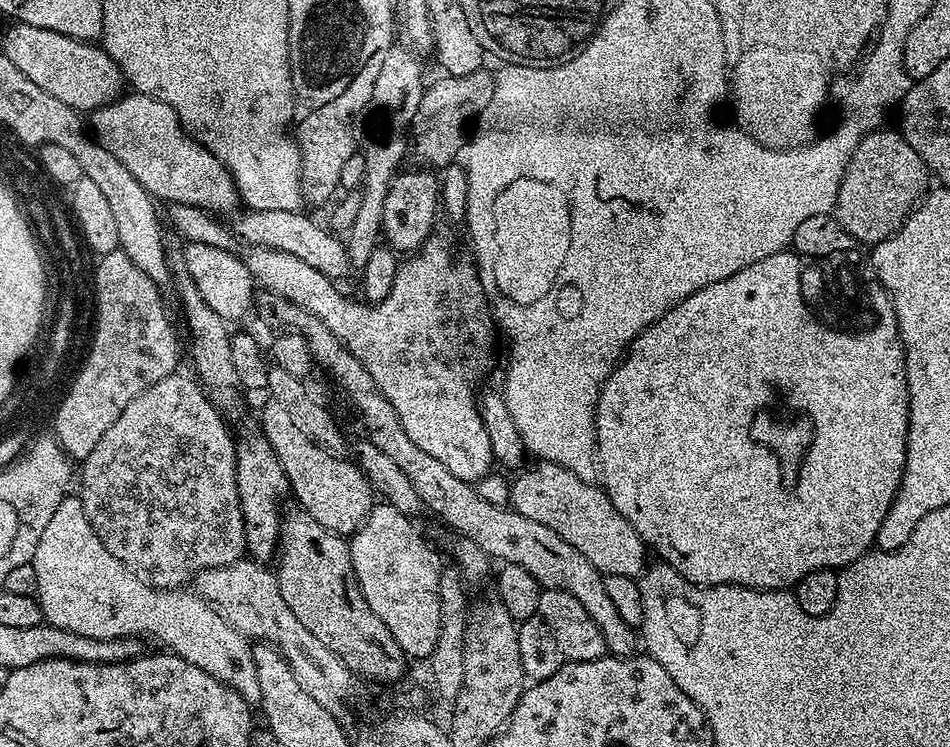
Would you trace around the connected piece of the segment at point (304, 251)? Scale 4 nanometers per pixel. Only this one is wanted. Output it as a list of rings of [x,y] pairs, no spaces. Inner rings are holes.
[[[244,210],[244,213],[242,212],[235,217],[237,220],[234,232],[245,245],[257,244],[266,246],[270,250],[282,250],[286,254],[294,254],[294,258],[302,258],[302,262],[307,262],[312,267],[313,273],[321,277],[344,276],[350,272],[345,241],[327,227],[319,228],[310,217],[303,216],[303,211]]]

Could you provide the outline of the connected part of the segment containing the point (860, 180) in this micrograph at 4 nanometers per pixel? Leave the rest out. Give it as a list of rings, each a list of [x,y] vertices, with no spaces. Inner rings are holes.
[[[888,131],[866,134],[862,142],[854,145],[838,190],[836,220],[861,245],[875,246],[893,236],[929,187],[930,173],[918,150],[906,142],[903,131]]]

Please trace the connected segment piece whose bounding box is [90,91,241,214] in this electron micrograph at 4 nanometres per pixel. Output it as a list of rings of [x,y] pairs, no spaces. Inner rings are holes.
[[[138,91],[128,95],[91,113],[90,132],[94,139],[106,146],[157,201],[193,204],[213,214],[235,213],[236,204],[241,203],[240,193],[224,162],[185,132],[178,114],[166,102]]]

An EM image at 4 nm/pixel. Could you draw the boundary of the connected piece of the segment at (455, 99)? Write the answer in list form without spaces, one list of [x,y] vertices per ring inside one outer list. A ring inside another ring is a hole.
[[[488,70],[461,76],[444,74],[441,77],[441,80],[436,80],[433,84],[431,81],[425,87],[422,102],[418,102],[418,111],[414,114],[410,129],[411,163],[416,166],[431,166],[436,170],[447,168],[457,159],[459,152],[461,155],[465,151],[466,133],[480,112],[486,110],[496,89],[495,75],[491,71],[488,73]]]

